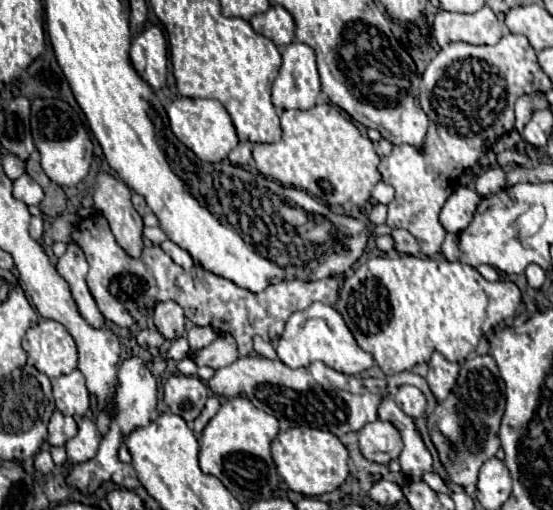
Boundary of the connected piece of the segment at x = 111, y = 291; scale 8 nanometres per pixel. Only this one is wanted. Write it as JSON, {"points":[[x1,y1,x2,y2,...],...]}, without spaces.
{"points":[[93,212,89,218,81,220,71,238,81,246,87,256,87,284,99,306,99,312,105,316,107,322,129,328,137,324,137,314,147,312,157,302,175,300,195,326,211,326,219,334,231,334,237,342,239,356,247,356,253,352,255,336,261,336,263,340,279,338,285,328,285,322,293,312,305,310,313,302,335,304,339,298,339,280,335,276,311,282,297,278,283,280,277,284,269,284,263,292,255,294,201,266,185,270,175,264,171,256,167,256,159,246,153,244,147,244,139,258,131,258,117,244,105,216,101,216,99,212]]}

